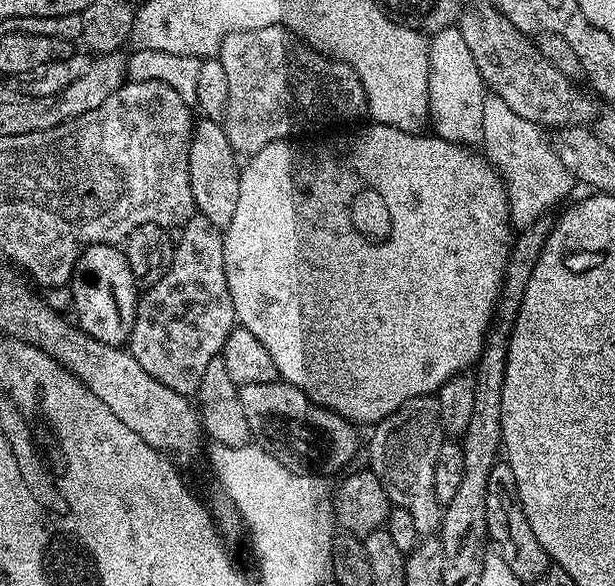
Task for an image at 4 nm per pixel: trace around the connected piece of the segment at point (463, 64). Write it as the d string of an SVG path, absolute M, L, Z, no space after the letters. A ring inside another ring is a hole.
M459 25L442 28L428 43L428 117L435 137L475 147L482 136L482 104L486 87Z

